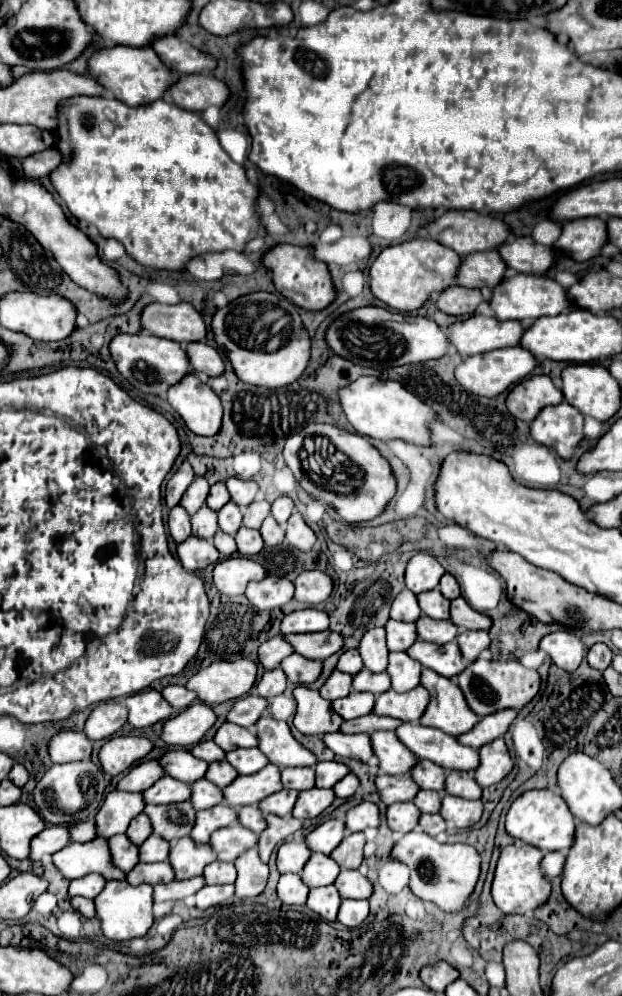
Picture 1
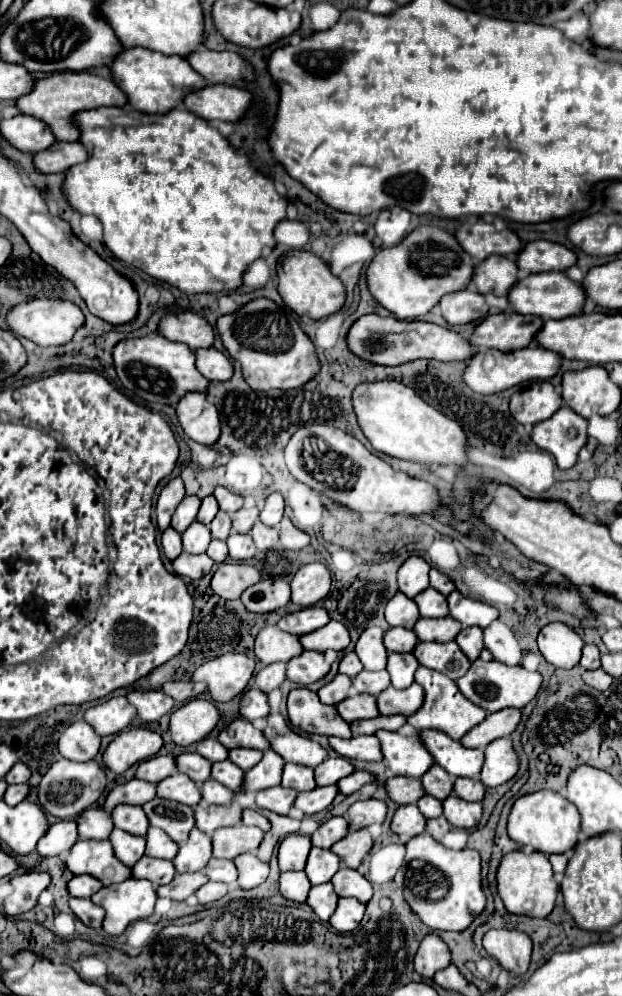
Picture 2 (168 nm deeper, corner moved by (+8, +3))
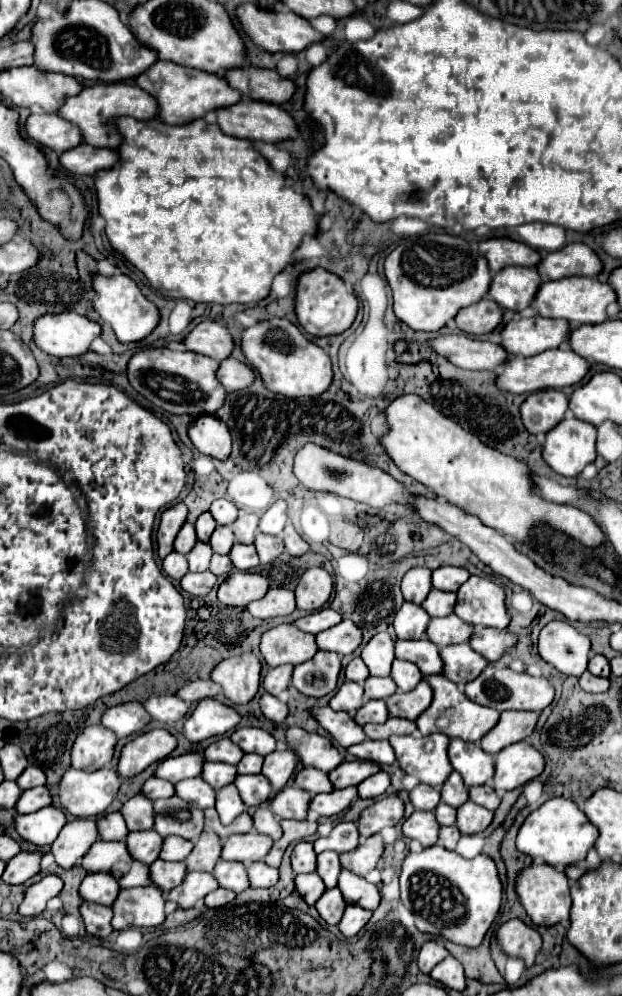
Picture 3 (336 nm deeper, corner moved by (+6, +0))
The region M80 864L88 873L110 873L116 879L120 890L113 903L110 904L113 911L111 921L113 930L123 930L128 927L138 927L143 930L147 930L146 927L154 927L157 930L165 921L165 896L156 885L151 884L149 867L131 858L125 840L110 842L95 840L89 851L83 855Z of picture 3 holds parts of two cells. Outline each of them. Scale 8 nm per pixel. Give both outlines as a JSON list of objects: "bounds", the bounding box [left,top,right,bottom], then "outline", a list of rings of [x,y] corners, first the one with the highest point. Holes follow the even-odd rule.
[{"bounds":[80,840,151,889],"outline":[[[95,840],[80,864],[88,873],[110,873],[122,889],[151,884],[149,867],[131,858],[125,840]]]},{"bounds":[110,885,165,930],"outline":[[[156,885],[131,887],[118,891],[110,904],[113,911],[111,925],[113,930],[138,927],[154,927],[155,930],[165,921],[165,898]]]}]

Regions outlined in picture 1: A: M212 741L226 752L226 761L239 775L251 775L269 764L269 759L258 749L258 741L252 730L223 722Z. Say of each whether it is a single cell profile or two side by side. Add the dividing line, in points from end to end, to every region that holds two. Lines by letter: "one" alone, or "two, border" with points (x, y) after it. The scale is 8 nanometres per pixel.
A: two, border (257, 747), (232, 748), (226, 752)

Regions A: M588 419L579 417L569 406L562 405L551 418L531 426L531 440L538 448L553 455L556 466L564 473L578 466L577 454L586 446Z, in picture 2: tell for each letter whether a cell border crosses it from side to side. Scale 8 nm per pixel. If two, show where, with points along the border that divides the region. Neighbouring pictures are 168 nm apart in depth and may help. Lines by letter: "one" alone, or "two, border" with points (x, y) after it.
A: one

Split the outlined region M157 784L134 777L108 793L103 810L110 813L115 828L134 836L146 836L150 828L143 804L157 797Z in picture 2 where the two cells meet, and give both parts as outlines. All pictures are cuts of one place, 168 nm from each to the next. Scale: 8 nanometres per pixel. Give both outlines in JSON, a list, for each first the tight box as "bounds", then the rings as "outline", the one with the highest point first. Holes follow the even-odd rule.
[{"bounds":[102,777,157,813],"outline":[[[134,777],[130,782],[113,788],[108,793],[102,809],[110,813],[118,804],[132,804],[133,806],[143,807],[143,804],[157,797],[156,789],[157,784]]]},{"bounds":[110,804,150,836],"outline":[[[118,804],[110,812],[115,828],[129,832],[134,836],[146,836],[150,828],[149,819],[142,806]]]}]

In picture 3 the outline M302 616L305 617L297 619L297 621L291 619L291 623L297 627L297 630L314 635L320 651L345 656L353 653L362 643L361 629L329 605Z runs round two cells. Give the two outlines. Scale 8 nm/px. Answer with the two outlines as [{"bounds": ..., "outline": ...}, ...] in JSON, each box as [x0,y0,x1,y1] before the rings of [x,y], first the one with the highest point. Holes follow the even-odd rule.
[{"bounds":[291,605,344,636],"outline":[[[329,605],[317,611],[305,613],[302,616],[305,617],[297,619],[297,621],[291,619],[291,623],[294,627],[297,627],[297,630],[314,636],[317,636],[322,631],[326,631],[326,629],[331,629],[331,627],[344,619],[342,615],[333,610]]]},{"bounds":[315,618,362,656],"outline":[[[344,618],[331,629],[318,633],[315,639],[318,650],[345,656],[359,648],[362,643],[362,632],[353,621]]]}]

